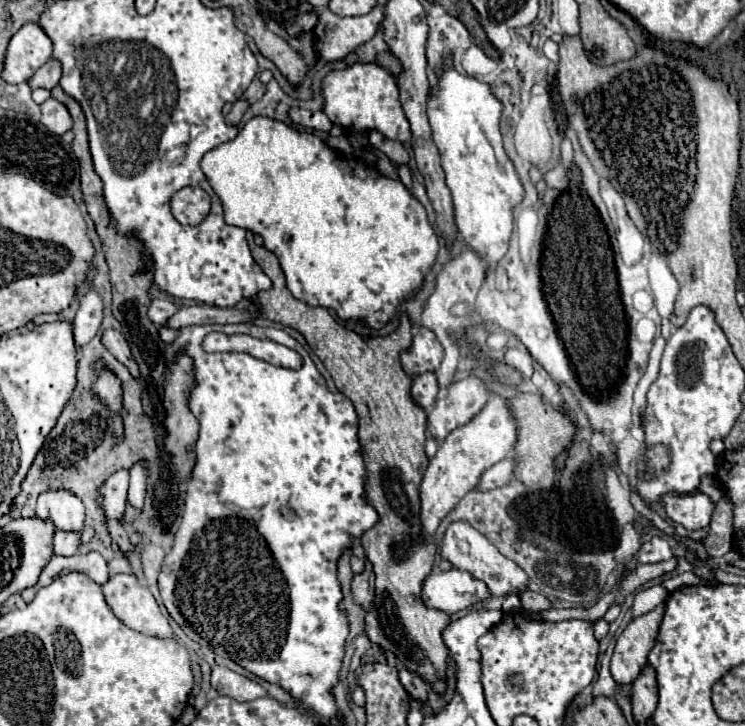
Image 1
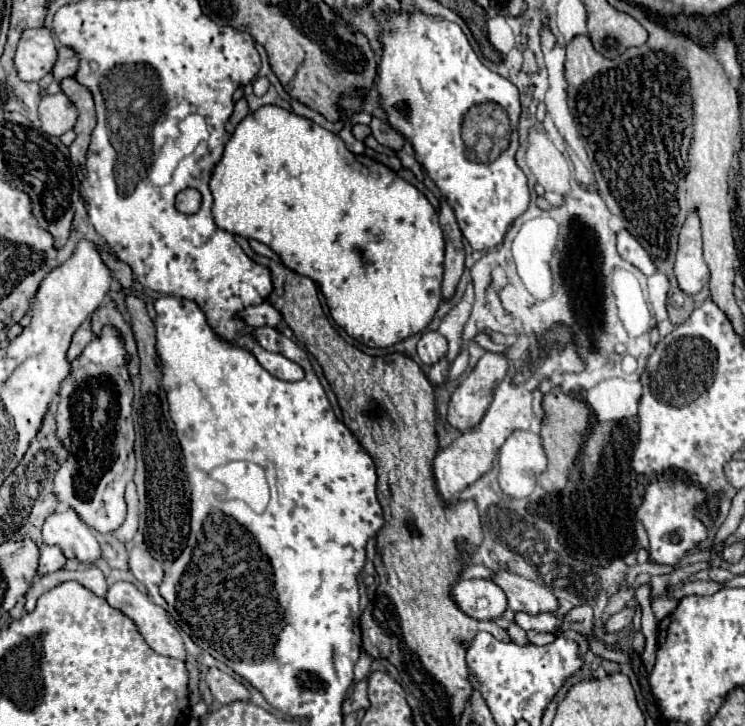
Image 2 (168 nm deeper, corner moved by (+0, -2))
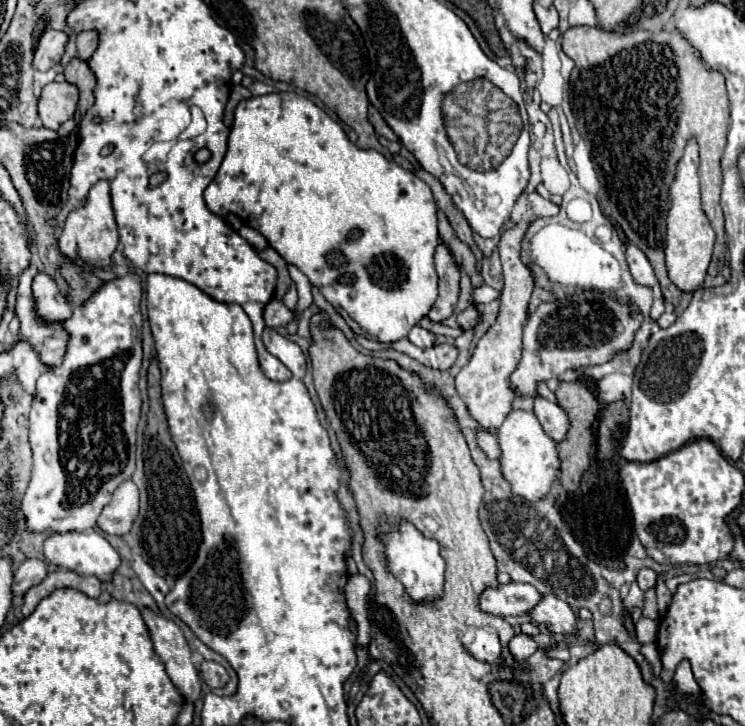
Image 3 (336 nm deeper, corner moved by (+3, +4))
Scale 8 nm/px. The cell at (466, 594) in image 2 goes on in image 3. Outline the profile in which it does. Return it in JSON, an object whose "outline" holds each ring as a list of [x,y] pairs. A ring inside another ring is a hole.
{"outline":[[[508,582],[498,584],[496,588],[486,588],[478,596],[478,608],[496,616],[528,614],[528,608],[532,608],[536,600],[540,600],[540,592],[530,584]]]}

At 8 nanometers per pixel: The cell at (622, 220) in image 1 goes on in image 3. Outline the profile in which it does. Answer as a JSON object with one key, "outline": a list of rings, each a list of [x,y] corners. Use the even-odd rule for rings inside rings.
{"outline":[[[628,244],[626,246],[626,260],[628,260],[628,266],[630,266],[630,272],[634,276],[634,280],[638,284],[644,284],[644,286],[654,286],[658,280],[654,276],[654,270],[648,262],[648,258],[644,256],[644,252],[636,246],[636,244]]]}

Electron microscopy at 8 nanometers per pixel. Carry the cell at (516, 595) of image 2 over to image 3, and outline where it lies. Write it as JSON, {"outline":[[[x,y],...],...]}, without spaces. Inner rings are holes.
{"outline":[[[542,594],[540,602],[530,608],[528,616],[536,624],[544,624],[552,634],[566,636],[576,630],[576,614],[568,602],[560,600],[556,594]]]}

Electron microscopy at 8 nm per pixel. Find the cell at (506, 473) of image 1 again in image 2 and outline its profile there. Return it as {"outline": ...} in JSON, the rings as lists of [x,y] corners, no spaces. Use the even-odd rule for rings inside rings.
{"outline":[[[515,430],[501,450],[501,490],[511,498],[527,498],[539,474],[547,470],[547,456],[537,430]]]}

